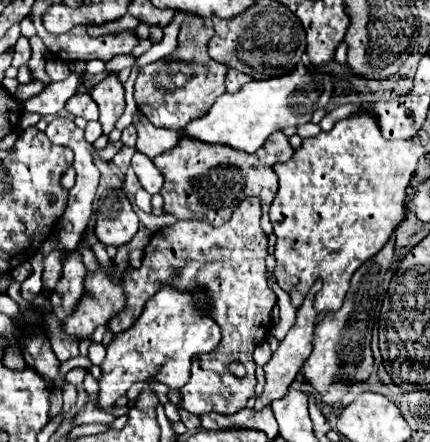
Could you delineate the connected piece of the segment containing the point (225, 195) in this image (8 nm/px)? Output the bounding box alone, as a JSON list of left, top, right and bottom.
[154,131,294,227]

